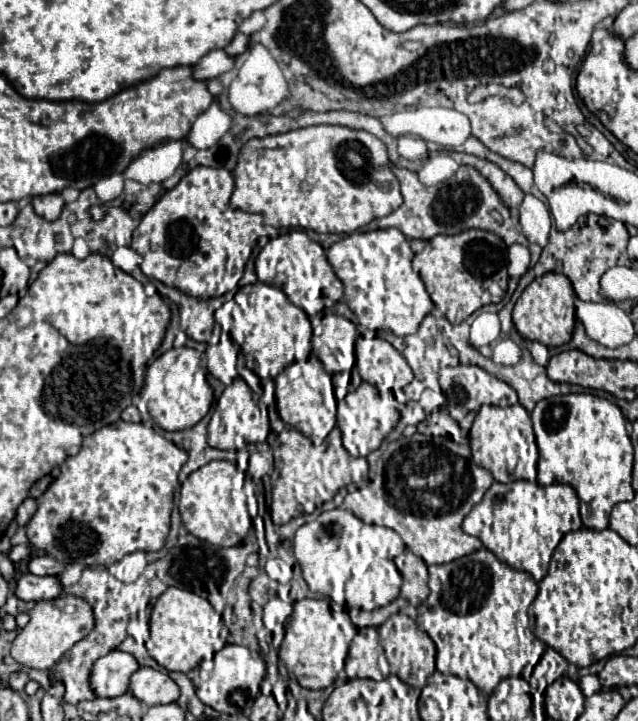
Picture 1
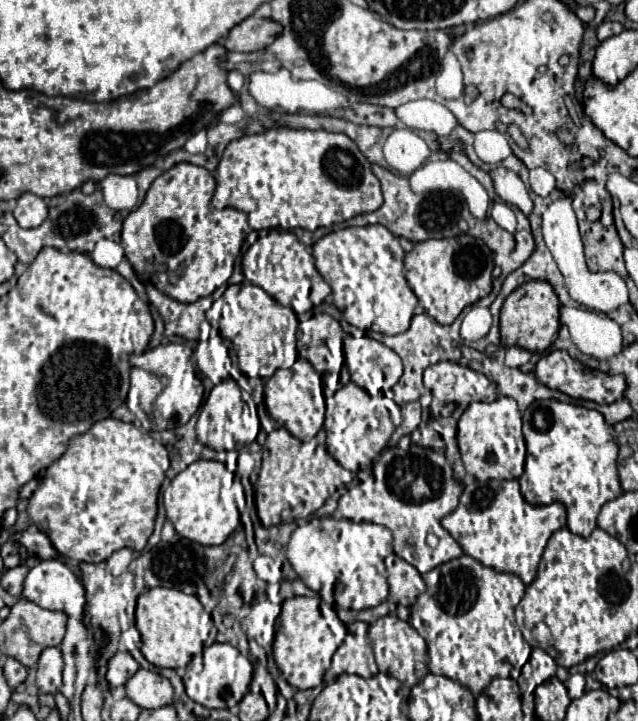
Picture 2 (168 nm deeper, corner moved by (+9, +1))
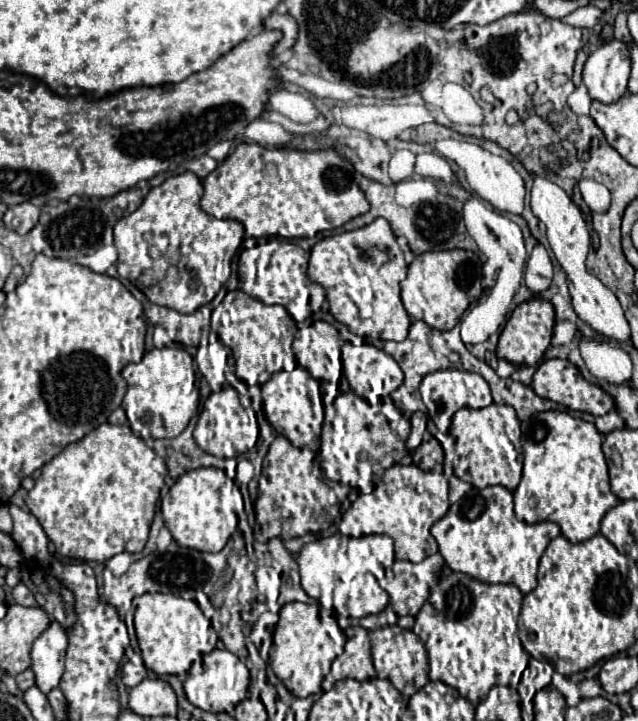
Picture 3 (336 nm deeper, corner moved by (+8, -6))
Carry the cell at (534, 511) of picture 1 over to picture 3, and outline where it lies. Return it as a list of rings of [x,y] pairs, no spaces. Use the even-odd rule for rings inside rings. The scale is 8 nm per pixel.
[[[506,487],[474,489],[432,525],[440,555],[452,571],[466,573],[484,583],[512,583],[524,595],[536,587],[538,561],[548,543],[560,535],[558,523],[540,521],[528,525],[514,513],[514,499]]]

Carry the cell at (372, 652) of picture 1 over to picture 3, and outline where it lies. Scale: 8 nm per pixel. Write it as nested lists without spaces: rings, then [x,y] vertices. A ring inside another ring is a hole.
[[[350,627],[346,629],[346,644],[344,653],[338,655],[332,663],[332,671],[324,678],[322,688],[329,691],[333,688],[338,679],[356,679],[356,681],[366,681],[376,677],[374,665],[372,665],[372,655],[370,655],[370,639],[368,631],[362,627]]]

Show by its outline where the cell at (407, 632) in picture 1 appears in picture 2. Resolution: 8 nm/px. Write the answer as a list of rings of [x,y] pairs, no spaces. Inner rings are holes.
[[[383,616],[375,624],[371,624],[369,638],[371,638],[378,673],[391,674],[409,688],[429,674],[429,668],[427,668],[427,644],[409,622],[399,620],[397,616]]]

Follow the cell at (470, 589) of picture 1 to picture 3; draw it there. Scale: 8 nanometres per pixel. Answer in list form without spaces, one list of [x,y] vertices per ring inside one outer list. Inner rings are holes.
[[[458,571],[442,575],[414,625],[414,633],[422,639],[430,657],[430,680],[458,689],[472,705],[486,699],[495,685],[508,686],[512,673],[522,673],[530,659],[516,629],[522,599],[524,595],[512,583],[482,583]]]

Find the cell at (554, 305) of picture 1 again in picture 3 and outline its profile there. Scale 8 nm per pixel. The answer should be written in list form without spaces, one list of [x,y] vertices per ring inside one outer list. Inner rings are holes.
[[[532,297],[530,301],[520,303],[510,319],[506,321],[502,333],[500,333],[500,341],[498,341],[498,349],[496,355],[498,359],[506,359],[518,367],[526,367],[526,365],[538,365],[540,359],[544,357],[544,351],[550,347],[552,341],[552,331],[556,325],[556,313],[554,313],[554,305],[542,297]]]

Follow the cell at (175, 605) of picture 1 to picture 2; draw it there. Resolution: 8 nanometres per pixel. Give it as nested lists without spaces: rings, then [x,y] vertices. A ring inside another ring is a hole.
[[[161,586],[145,590],[137,598],[137,610],[135,610],[135,626],[141,634],[142,643],[140,649],[136,648],[130,652],[131,655],[140,667],[153,669],[151,671],[154,672],[159,672],[158,668],[185,668],[189,660],[203,650],[203,646],[205,648],[216,641],[218,631],[211,615],[207,612],[203,615],[202,621],[201,614],[203,606],[197,600],[197,596],[189,596],[181,590]]]

